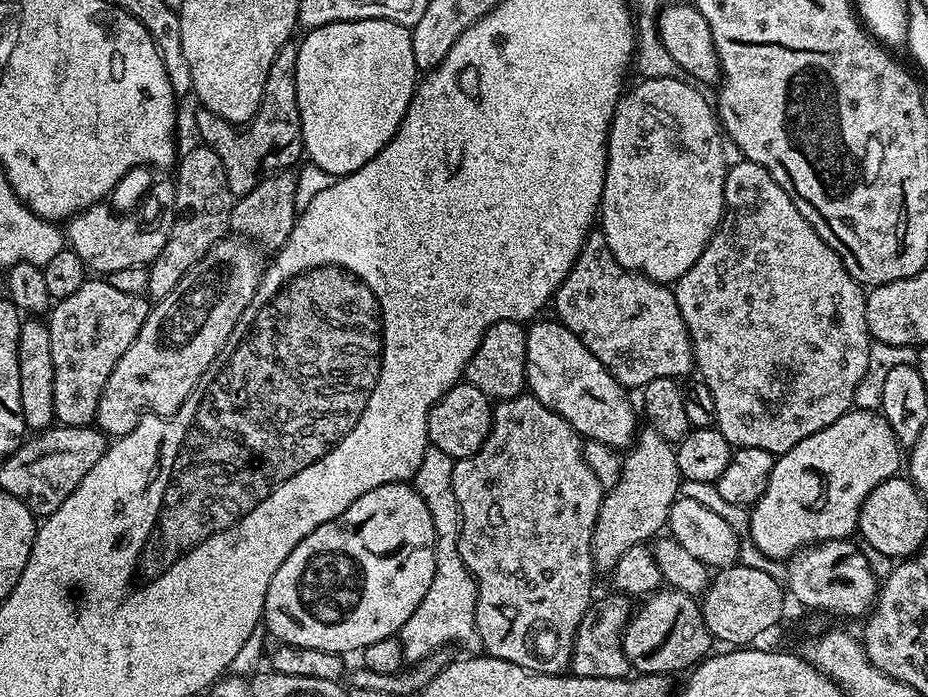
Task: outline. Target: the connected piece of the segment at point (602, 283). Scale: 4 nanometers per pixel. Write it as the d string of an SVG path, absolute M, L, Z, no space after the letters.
M599 230L589 232L584 239L574 266L555 294L554 308L555 304L555 315L560 323L568 327L584 343L586 350L590 350L590 354L594 354L594 358L598 358L598 362L610 370L613 378L629 390L643 389L644 384L654 382L654 378L684 378L689 375L688 371L693 371L692 343L686 324L682 322L682 310L678 310L675 291L669 285L660 284L621 266L608 253L604 233Z

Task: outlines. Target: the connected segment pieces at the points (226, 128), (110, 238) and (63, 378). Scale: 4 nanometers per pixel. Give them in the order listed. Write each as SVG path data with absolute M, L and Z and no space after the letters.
M289 42L278 50L274 62L270 66L270 74L266 74L266 90L262 94L262 102L254 114L254 118L248 121L246 126L237 126L218 118L210 110L197 107L196 128L207 147L213 148L226 170L228 185L233 197L239 198L250 194L254 186L263 180L265 176L281 170L288 170L301 163L304 156L304 139L302 138L302 118L298 114L298 86L296 85L296 49L295 43Z
M171 179L160 180L148 192L148 197L133 212L111 212L107 203L91 204L76 213L66 224L66 244L82 258L85 269L96 274L127 270L130 266L145 266L166 246L176 213L176 185Z
M104 278L85 279L74 294L51 305L46 319L50 330L50 347L54 353L54 414L61 425L83 428L95 421L102 390L110 374L114 374L118 358L122 358L122 354L130 350L134 338L138 338L138 330L142 330L149 311L149 301L143 295L125 294L123 290L110 286Z

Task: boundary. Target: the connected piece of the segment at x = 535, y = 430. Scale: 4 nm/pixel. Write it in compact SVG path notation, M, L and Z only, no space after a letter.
M521 394L509 400L499 401L492 410L492 429L473 456L455 461L452 466L452 485L454 498L460 511L460 535L456 545L460 551L462 562L470 570L476 580L476 634L478 644L483 651L494 658L502 658L506 662L514 662L541 676L561 675L571 665L572 647L578 626L586 614L586 610L594 603L592 596L592 531L598 522L598 510L606 495L598 478L594 478L594 470L584 461L584 445L580 433L574 431L570 422L562 418L554 410L550 410L538 398L531 394Z

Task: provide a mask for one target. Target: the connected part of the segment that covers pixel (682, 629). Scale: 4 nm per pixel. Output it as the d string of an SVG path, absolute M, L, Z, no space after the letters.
M665 587L663 590L653 592L641 604L644 605L633 611L632 615L628 617L628 625L624 627L624 653L629 665L637 673L653 676L673 674L672 672L680 671L683 673L699 664L713 651L714 637L709 634L708 628L704 625L701 605L693 597L682 594L677 588Z

